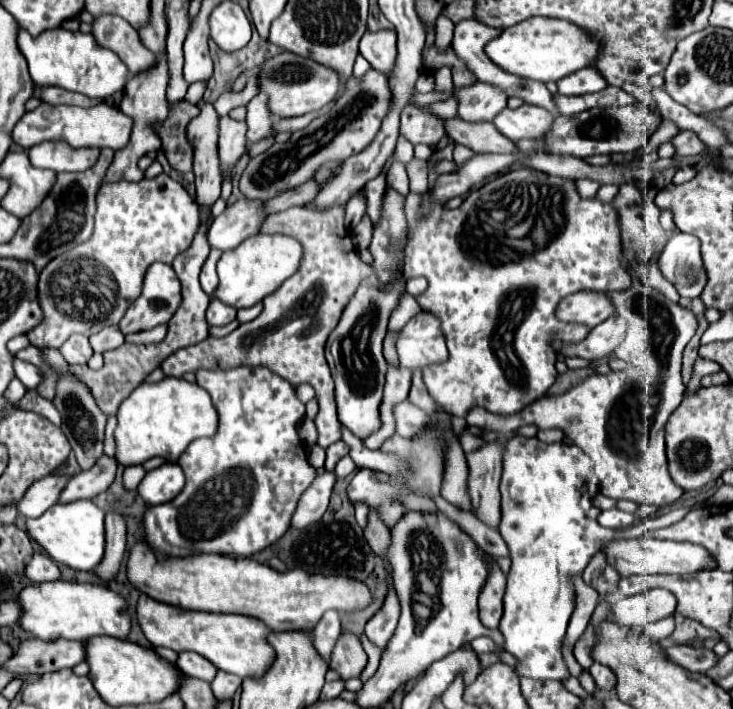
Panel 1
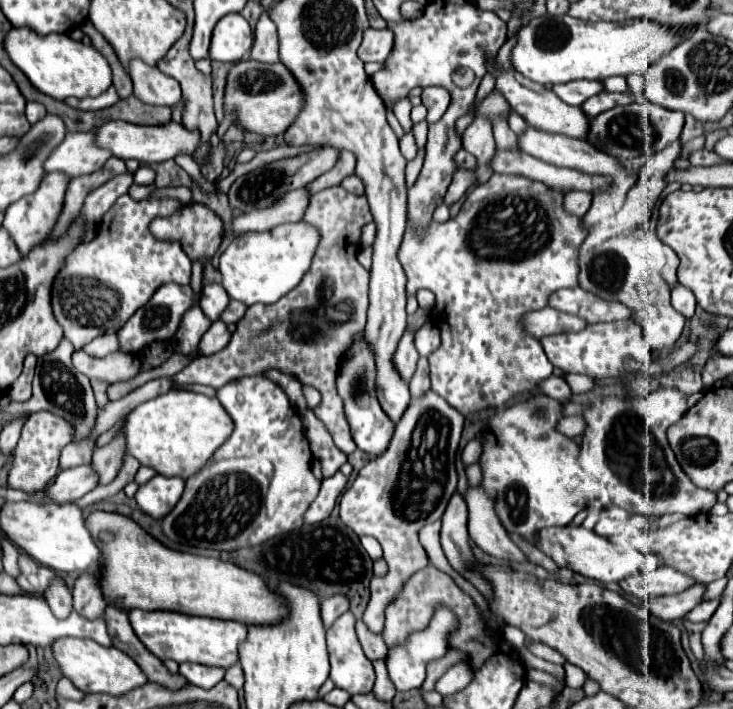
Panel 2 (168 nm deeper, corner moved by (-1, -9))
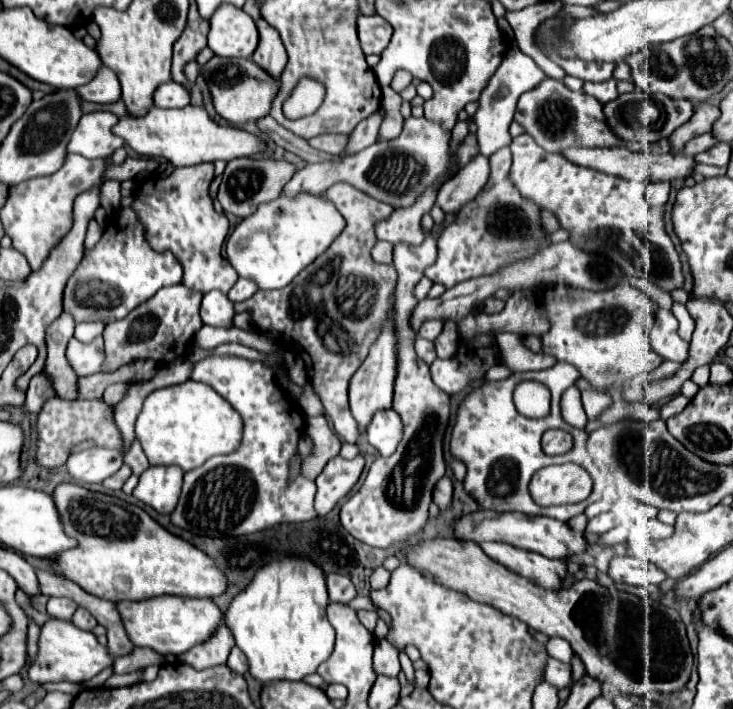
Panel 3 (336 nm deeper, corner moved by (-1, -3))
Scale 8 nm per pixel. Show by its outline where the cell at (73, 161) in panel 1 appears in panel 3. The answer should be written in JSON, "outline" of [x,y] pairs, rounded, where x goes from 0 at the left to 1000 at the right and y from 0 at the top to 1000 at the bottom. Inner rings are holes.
{"outline":[[[151,158],[113,161],[91,212],[116,223],[149,223],[160,209],[168,206],[168,197],[151,186],[160,172],[162,166]]]}

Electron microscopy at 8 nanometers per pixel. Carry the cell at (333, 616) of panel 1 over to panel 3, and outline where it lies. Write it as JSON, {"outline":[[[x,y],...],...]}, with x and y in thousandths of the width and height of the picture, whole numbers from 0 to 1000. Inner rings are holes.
{"outline":[[[449,810],[446,812],[446,832],[452,849],[476,849],[484,843],[484,827],[468,810]]]}

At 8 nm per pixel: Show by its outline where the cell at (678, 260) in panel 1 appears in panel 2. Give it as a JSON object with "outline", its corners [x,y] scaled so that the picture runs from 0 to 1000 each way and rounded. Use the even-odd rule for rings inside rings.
{"outline":[[[924,398],[915,406],[915,429],[921,432],[921,437],[926,437],[935,449],[943,449],[948,440],[948,415],[943,415],[943,409],[937,409],[937,403],[932,403],[929,398]]]}

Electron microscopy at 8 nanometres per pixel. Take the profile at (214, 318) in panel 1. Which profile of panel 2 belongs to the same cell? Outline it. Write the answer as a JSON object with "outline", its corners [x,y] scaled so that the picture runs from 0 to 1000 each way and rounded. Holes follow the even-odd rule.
{"outline":[[[315,423],[312,426],[312,432],[307,434],[307,440],[302,443],[302,454],[307,454],[307,457],[321,457],[321,454],[326,454],[329,449],[332,449],[332,443],[337,440],[337,432],[332,432],[332,426],[323,426],[323,423]]]}

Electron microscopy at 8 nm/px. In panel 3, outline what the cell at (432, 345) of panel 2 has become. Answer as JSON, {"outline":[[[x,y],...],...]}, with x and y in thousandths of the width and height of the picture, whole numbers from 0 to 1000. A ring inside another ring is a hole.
{"outline":[[[583,451],[572,463],[572,474],[580,480],[593,480],[604,465],[604,451]]]}

